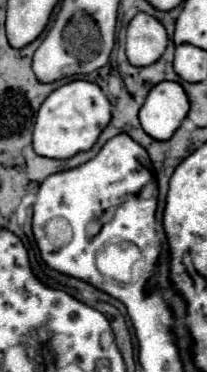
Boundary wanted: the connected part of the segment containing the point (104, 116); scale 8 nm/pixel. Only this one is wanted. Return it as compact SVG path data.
M73 80L47 96L41 104L35 130L33 130L33 150L45 158L65 160L79 152L93 148L99 134L111 120L111 104L101 88L87 80Z

